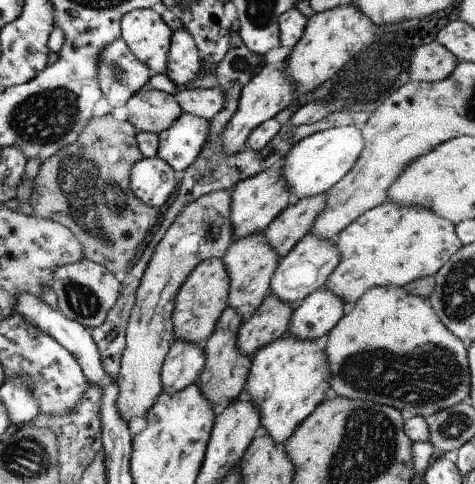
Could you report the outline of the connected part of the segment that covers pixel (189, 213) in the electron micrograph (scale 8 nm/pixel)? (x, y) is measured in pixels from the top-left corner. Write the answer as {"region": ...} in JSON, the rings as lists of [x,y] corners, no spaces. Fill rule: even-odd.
{"region":[[[217,190],[199,197],[188,205],[161,239],[147,267],[146,276],[138,288],[138,304],[127,327],[127,349],[123,355],[122,371],[116,380],[119,387],[117,409],[130,423],[137,417],[146,418],[153,401],[161,393],[161,365],[173,339],[173,316],[179,287],[191,271],[207,259],[223,258],[234,241],[231,225],[231,192]]]}

